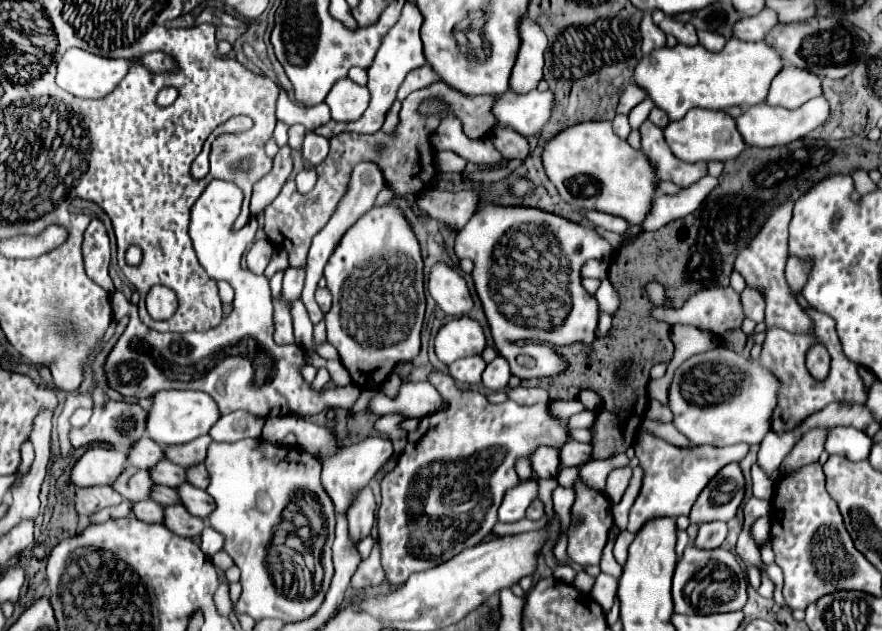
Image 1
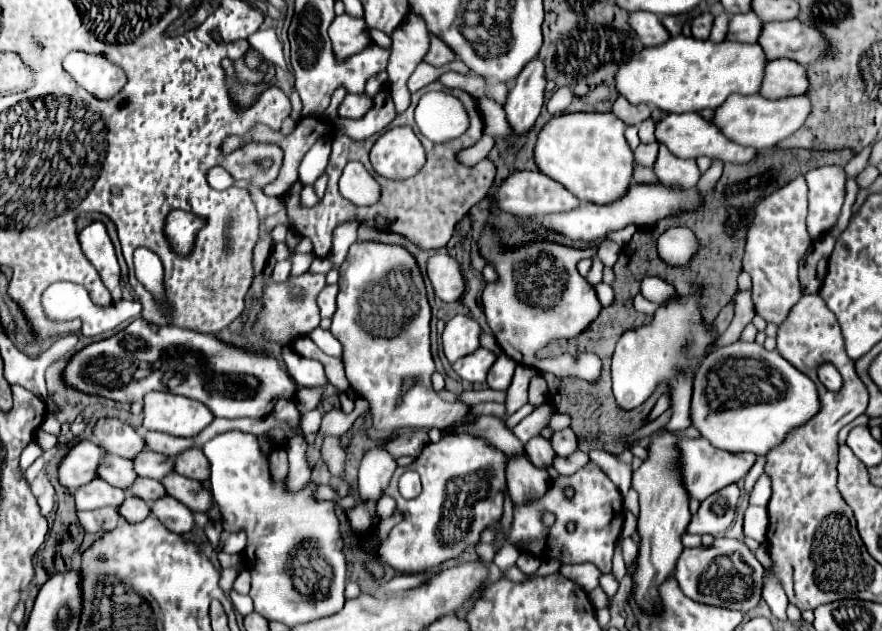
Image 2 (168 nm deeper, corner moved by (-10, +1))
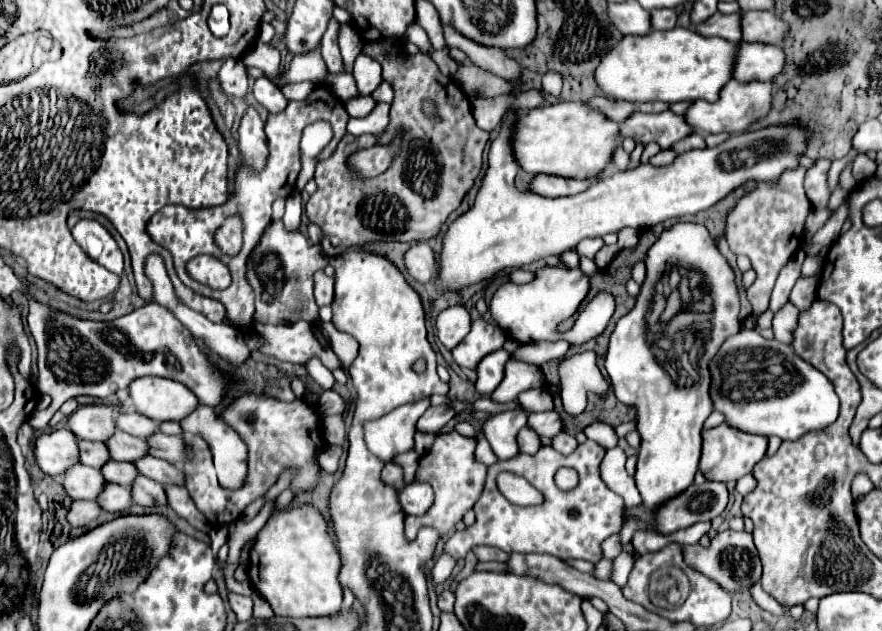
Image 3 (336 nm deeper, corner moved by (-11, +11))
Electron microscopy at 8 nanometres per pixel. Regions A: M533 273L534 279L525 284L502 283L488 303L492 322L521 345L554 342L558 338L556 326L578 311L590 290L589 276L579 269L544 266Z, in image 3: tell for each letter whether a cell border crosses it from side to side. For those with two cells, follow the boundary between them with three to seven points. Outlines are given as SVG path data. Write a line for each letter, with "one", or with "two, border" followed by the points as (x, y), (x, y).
A: one

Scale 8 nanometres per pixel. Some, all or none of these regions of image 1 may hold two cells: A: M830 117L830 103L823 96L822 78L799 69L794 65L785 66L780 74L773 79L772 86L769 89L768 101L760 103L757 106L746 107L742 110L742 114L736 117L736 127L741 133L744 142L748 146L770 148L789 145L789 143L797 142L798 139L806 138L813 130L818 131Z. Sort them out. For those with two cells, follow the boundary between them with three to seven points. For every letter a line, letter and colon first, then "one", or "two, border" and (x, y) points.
A: two, border (822, 96), (819, 95), (811, 98), (795, 108), (772, 105), (766, 102)

